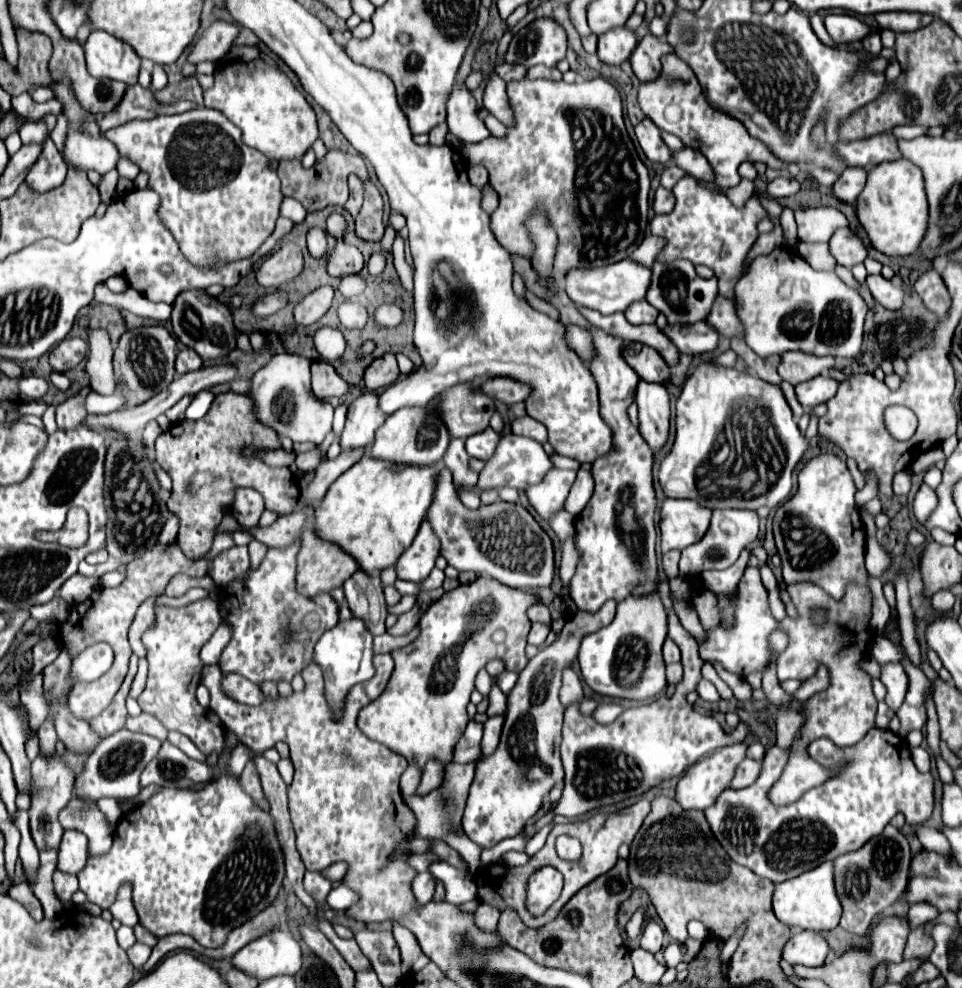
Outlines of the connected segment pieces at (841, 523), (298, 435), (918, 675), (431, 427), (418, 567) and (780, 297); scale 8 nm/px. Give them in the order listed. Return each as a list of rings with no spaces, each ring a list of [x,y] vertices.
[[[820,453],[818,457],[810,459],[802,467],[802,471],[798,473],[796,493],[788,501],[778,505],[776,515],[772,519],[776,549],[778,549],[778,555],[782,559],[784,583],[814,581],[836,601],[842,599],[848,581],[856,581],[858,585],[868,585],[866,571],[864,571],[866,533],[864,533],[864,527],[858,523],[862,519],[860,519],[860,509],[856,507],[856,501],[854,501],[854,493],[856,493],[856,487],[854,487],[852,475],[850,475],[846,463],[838,455]]]
[[[278,353],[250,379],[248,397],[254,403],[258,421],[274,429],[280,437],[290,437],[294,443],[312,441],[320,445],[332,431],[334,407],[328,401],[314,397],[310,389],[310,359],[296,353]]]
[[[904,659],[904,669],[908,673],[910,679],[910,687],[908,687],[908,695],[900,707],[900,711],[896,713],[900,719],[900,731],[898,735],[906,737],[912,729],[922,729],[928,721],[928,713],[926,713],[926,693],[932,691],[932,681],[918,669],[914,667],[908,659]]]
[[[400,409],[392,413],[386,423],[376,431],[376,441],[370,449],[370,457],[386,459],[392,465],[436,465],[442,461],[448,441],[450,435],[438,413],[426,409]]]
[[[424,519],[412,545],[402,553],[402,557],[396,563],[398,579],[422,583],[434,569],[438,555],[440,555],[440,539],[436,537],[432,525]]]
[[[776,247],[770,255],[760,255],[752,261],[748,275],[744,275],[736,283],[736,309],[738,319],[746,331],[746,343],[760,355],[768,357],[774,353],[786,351],[804,351],[810,355],[832,355],[836,359],[852,359],[860,353],[864,339],[864,317],[868,313],[866,303],[844,281],[838,279],[832,271],[816,271],[812,269],[794,249]]]

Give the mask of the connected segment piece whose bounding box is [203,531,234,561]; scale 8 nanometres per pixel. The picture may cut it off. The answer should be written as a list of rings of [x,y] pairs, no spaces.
[[[222,531],[222,533],[216,534],[216,539],[214,539],[214,547],[212,547],[212,551],[209,551],[203,559],[207,561],[211,561],[220,553],[224,553],[224,551],[228,551],[228,549],[232,549],[234,547],[234,539],[232,539],[232,533],[230,531]]]

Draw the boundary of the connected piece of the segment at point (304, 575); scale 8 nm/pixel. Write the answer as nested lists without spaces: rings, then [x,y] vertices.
[[[314,529],[302,531],[302,543],[298,551],[298,567],[296,567],[296,591],[306,597],[316,597],[320,593],[330,593],[336,587],[342,587],[342,583],[356,573],[358,563],[344,553],[338,545],[332,545],[328,541],[322,541]]]

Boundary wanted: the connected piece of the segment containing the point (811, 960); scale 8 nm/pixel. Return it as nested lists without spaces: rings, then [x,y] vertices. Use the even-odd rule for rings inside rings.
[[[794,931],[782,949],[782,959],[790,965],[818,967],[828,955],[828,943],[820,933]]]

